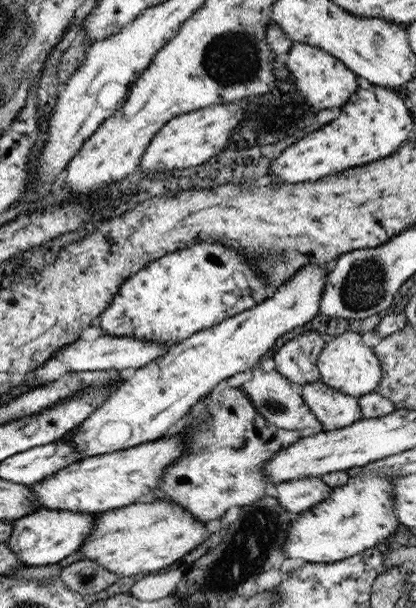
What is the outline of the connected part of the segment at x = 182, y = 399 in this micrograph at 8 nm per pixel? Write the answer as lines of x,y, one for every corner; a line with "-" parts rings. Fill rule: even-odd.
310,262
290,282
276,288
272,298
172,345
164,354
136,369
132,378
112,391
102,406
96,407
65,441
73,445
82,459
88,459
129,450
142,442
160,438
218,382
244,372
246,368
253,368
280,336
319,314
319,302
329,269

